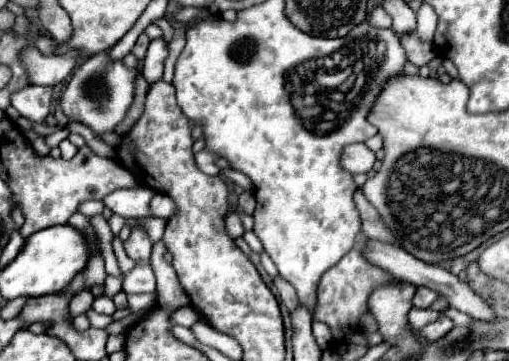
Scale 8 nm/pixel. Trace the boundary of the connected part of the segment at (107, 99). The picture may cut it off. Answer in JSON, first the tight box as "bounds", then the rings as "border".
{"bounds":[61,53,135,135],"border":[[[97,53],[89,57],[71,77],[63,97],[61,109],[69,117],[69,121],[79,121],[91,127],[97,135],[113,131],[113,127],[125,117],[133,101],[133,81],[135,69],[127,69],[121,61],[111,61],[107,53]]]}

